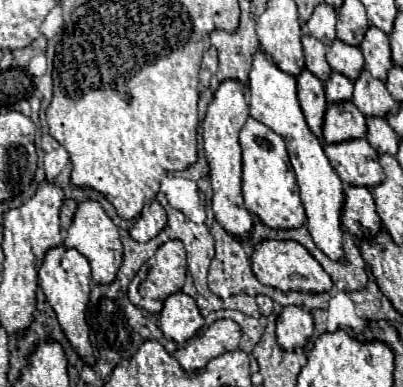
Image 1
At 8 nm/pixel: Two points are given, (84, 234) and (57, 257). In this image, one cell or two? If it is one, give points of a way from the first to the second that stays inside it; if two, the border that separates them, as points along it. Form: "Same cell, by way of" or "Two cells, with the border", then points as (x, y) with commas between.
Two cells, with the border (63, 245), (67, 249), (77, 250), (88, 260), (94, 284)

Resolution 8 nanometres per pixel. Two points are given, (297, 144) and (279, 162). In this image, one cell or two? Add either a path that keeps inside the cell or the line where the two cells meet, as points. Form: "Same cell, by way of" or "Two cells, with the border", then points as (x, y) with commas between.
Two cells, with the border (249, 117), (262, 122), (262, 124), (271, 128), (284, 139), (299, 186), (299, 195), (306, 211), (307, 225)

